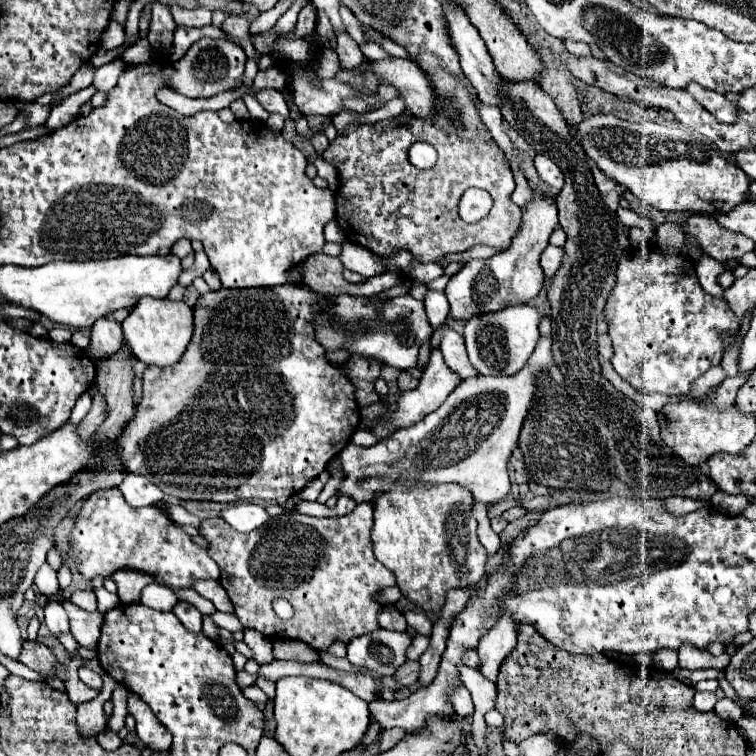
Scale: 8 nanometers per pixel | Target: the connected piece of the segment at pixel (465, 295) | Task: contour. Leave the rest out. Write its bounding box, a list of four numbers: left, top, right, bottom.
[445,194,557,320]

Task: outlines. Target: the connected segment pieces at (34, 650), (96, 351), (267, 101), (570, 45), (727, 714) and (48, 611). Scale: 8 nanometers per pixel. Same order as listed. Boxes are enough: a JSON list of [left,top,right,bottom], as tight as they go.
[[21,640,59,666],[89,316,123,358],[257,90,289,120],[565,40,591,56],[715,698,745,722],[45,600,69,636]]

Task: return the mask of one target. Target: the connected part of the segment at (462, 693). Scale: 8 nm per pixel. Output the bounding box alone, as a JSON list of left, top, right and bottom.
[453,688,475,718]

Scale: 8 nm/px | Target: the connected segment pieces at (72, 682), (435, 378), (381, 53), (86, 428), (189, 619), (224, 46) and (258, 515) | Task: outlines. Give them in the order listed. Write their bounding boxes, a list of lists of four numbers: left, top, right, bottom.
[[65,658,97,704],[385,350,461,430],[359,42,391,60],[79,386,107,438],[175,602,201,632],[169,38,247,98],[221,502,271,532]]

